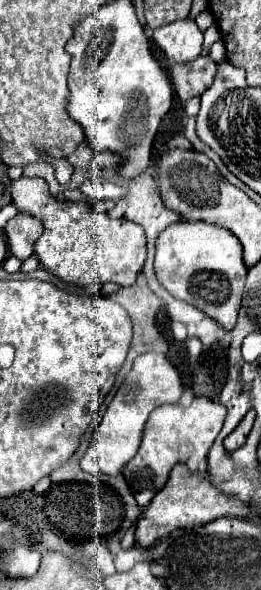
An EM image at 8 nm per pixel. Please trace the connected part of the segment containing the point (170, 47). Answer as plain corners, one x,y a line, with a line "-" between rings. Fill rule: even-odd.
188,18
156,28
152,38
172,62
196,60
202,52
202,32
196,22

